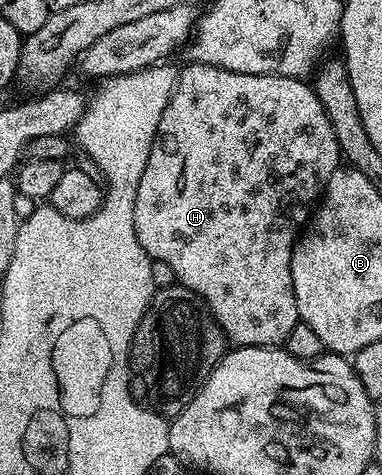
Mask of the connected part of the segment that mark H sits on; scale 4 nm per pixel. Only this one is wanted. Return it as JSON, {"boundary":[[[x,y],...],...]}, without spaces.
{"boundary":[[[188,63],[185,66],[185,69],[179,70],[170,103],[166,103],[166,111],[162,111],[162,119],[158,119],[158,131],[150,159],[146,159],[146,171],[142,171],[142,183],[138,183],[138,199],[134,199],[134,231],[138,235],[138,243],[142,243],[146,255],[153,262],[160,264],[161,261],[164,264],[176,276],[173,278],[179,284],[203,297],[208,310],[222,327],[225,338],[233,346],[249,345],[267,349],[283,346],[290,331],[294,331],[296,322],[300,320],[298,303],[294,299],[294,279],[290,275],[292,248],[296,245],[297,237],[301,236],[318,198],[323,194],[330,175],[334,175],[334,171],[342,165],[338,139],[334,139],[334,127],[330,127],[330,119],[315,88],[307,80],[299,77],[246,75],[213,65]]]}

